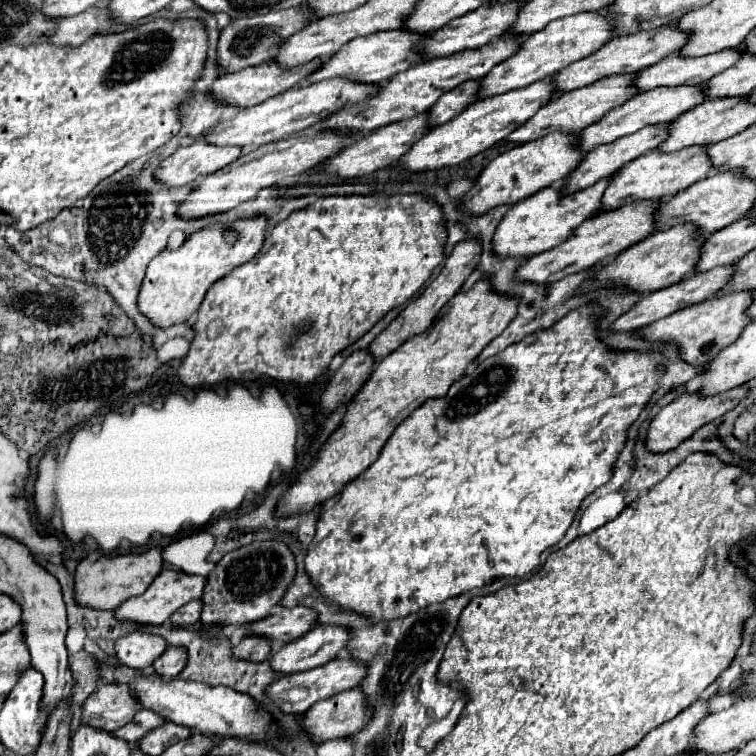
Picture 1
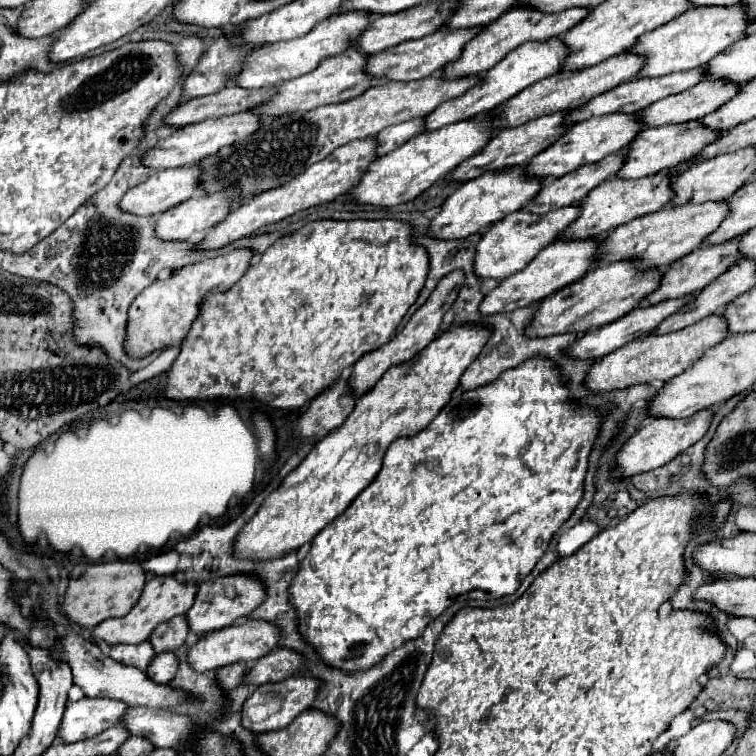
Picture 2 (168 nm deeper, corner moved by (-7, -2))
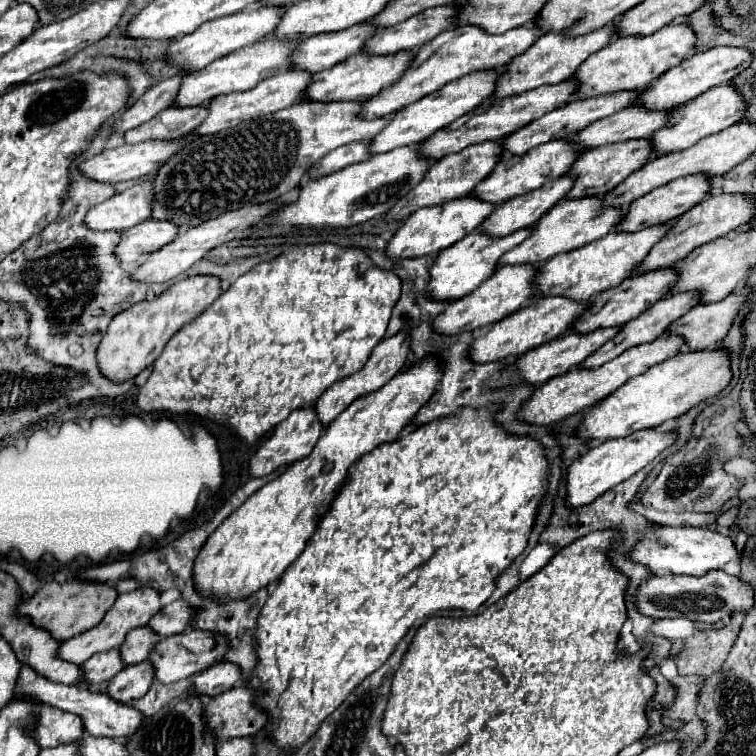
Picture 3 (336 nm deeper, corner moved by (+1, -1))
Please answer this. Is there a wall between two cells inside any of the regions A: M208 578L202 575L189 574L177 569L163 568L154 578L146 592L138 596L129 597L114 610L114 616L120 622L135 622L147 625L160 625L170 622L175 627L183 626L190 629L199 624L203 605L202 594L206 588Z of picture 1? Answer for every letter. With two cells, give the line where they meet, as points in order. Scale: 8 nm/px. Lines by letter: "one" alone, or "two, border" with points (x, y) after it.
A: two, border (200, 598), (192, 598), (183, 604), (169, 617), (169, 621)

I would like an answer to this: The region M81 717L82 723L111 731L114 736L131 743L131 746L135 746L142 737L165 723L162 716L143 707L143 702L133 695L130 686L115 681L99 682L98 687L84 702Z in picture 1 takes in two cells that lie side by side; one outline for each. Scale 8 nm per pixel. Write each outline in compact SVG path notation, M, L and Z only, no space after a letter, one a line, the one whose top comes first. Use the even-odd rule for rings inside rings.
M101 681L84 702L81 722L114 732L128 724L142 709L145 709L143 702L133 695L130 686Z
M142 709L142 711L134 715L128 724L121 729L116 729L113 734L119 739L128 741L128 743L131 743L131 746L135 746L138 741L142 740L142 737L148 735L150 731L161 727L164 723L165 720L162 716L154 713L154 711Z

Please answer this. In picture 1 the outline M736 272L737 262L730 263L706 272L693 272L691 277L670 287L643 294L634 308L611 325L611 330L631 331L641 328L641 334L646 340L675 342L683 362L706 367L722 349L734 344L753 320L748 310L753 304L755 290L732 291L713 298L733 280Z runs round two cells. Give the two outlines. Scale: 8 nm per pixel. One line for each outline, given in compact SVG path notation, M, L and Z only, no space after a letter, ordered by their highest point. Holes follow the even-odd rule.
M737 262L728 265L714 267L714 269L706 272L693 272L691 277L682 279L679 283L674 283L665 289L643 294L639 301L636 302L634 308L620 316L615 323L611 325L611 330L616 331L631 331L636 328L643 328L658 321L667 315L670 315L679 309L689 307L692 304L700 303L708 298L713 298L716 293L724 290L725 285L733 280L734 274L737 272Z
M739 290L708 298L650 323L641 328L641 334L649 341L675 342L683 362L706 367L722 349L734 344L744 329L751 325L753 318L749 316L748 310L753 304L754 292L755 290Z

